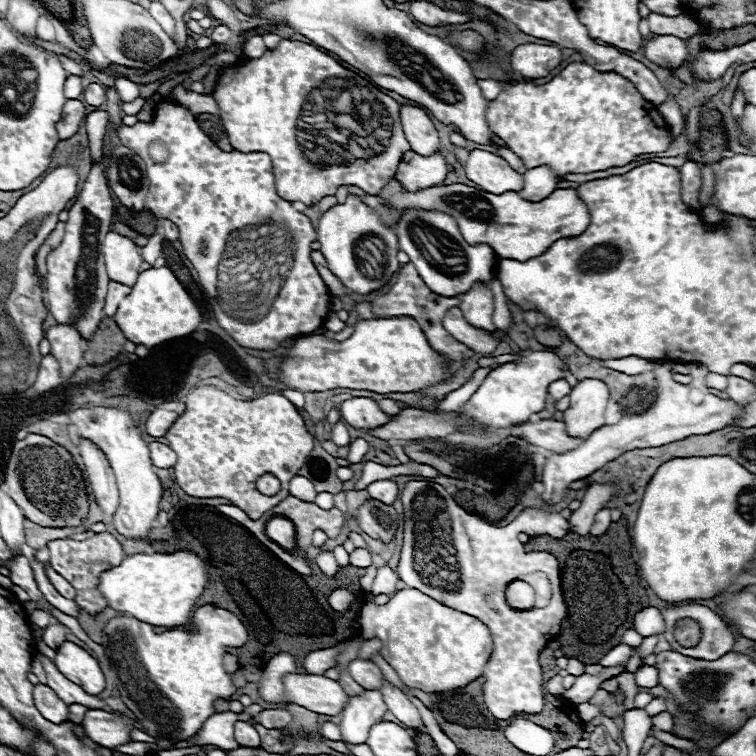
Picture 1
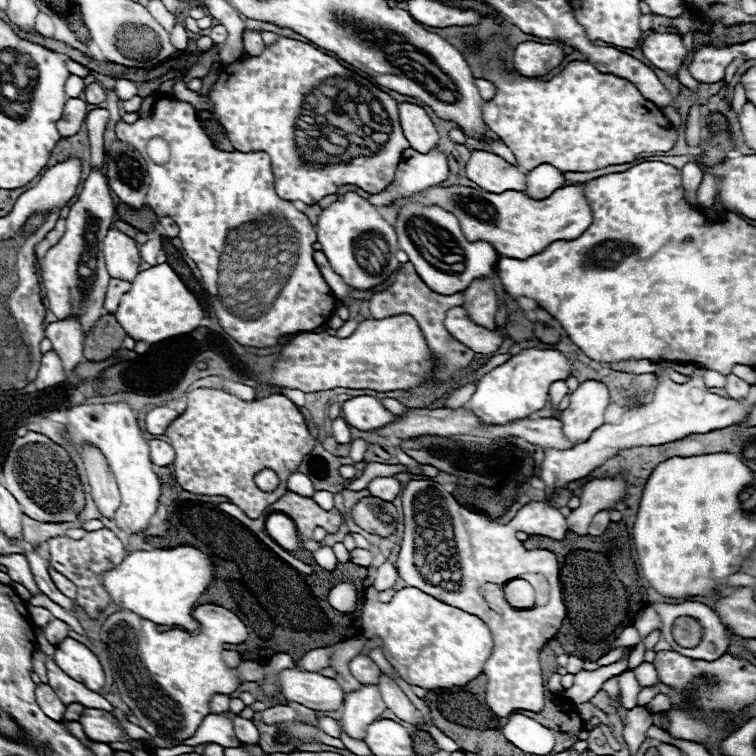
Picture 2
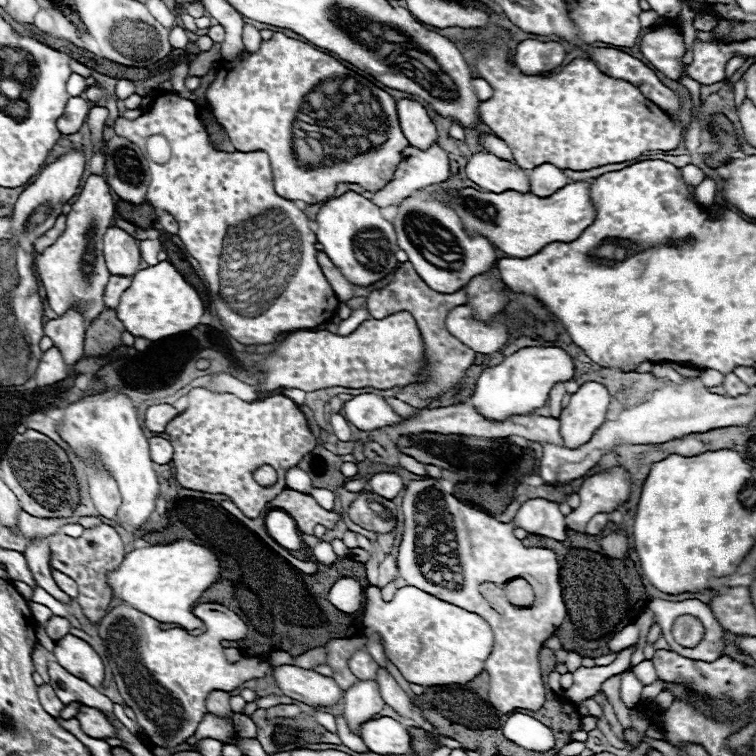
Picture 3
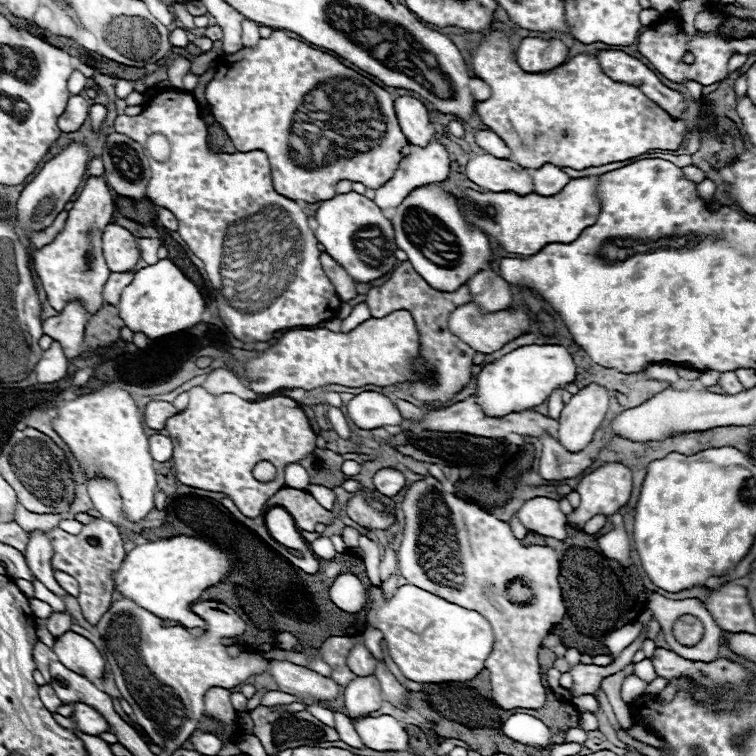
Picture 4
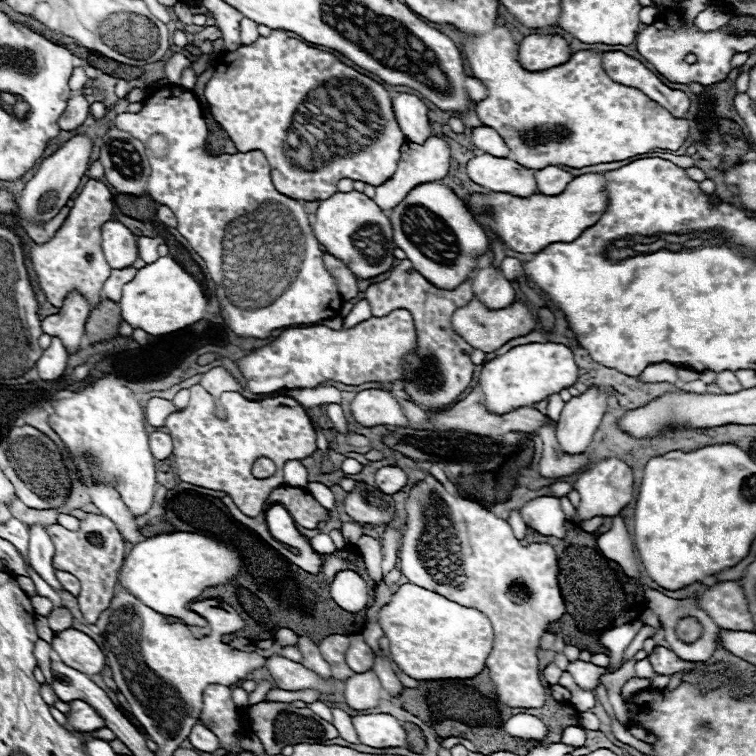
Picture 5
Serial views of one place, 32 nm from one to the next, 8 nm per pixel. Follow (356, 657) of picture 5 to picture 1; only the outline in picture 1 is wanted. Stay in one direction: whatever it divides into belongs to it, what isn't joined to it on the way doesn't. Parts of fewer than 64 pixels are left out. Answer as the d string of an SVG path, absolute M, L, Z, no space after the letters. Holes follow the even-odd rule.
M356 658L350 662L348 672L362 688L380 688L382 686L382 672L372 660Z

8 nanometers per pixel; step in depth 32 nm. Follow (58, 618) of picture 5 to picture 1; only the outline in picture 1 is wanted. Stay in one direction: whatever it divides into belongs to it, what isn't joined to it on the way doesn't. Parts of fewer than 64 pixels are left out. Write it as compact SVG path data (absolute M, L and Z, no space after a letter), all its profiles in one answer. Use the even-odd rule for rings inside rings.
M54 622L54 624L44 628L44 642L50 648L58 648L66 640L66 634L68 634L68 628L64 624L60 624L60 622Z

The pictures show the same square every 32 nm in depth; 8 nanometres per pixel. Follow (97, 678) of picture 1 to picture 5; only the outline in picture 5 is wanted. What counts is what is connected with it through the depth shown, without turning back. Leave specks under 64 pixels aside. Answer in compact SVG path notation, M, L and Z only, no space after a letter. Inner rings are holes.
M66 628L52 638L52 648L60 654L60 660L88 676L102 672L104 652L100 646L84 632L76 628Z

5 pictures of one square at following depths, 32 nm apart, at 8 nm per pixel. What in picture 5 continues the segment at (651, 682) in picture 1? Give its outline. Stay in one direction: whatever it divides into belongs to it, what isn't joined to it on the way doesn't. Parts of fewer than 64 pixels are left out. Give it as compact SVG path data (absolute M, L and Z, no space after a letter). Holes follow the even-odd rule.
M646 658L636 662L636 676L638 676L638 678L654 678L654 676L656 676L652 664L650 664Z

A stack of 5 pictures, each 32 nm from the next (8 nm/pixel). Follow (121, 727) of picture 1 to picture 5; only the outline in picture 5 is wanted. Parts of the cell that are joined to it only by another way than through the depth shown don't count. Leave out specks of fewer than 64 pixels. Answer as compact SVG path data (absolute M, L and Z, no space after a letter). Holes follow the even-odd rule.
M72 700L70 704L70 712L66 714L68 724L66 728L70 728L70 732L90 732L96 728L104 726L104 720L98 716L98 712L86 704L84 700Z

